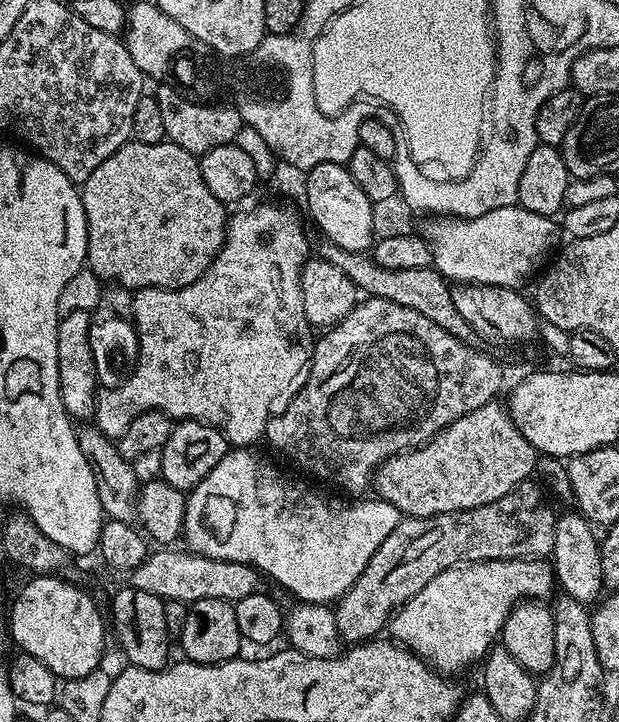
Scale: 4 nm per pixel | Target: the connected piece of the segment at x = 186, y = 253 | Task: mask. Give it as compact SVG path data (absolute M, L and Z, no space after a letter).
M129 142L121 146L117 152L110 154L90 178L82 186L80 200L84 204L84 213L86 214L86 226L88 227L88 258L87 267L92 270L94 275L101 282L108 280L117 280L115 283L121 288L129 290L139 290L141 288L185 288L194 281L212 265L212 259L220 253L220 247L224 244L224 235L228 232L229 213L214 194L210 194L210 189L206 187L206 182L202 182L202 174L197 157L192 156L186 150L182 150L178 145L171 142L162 144L137 144Z

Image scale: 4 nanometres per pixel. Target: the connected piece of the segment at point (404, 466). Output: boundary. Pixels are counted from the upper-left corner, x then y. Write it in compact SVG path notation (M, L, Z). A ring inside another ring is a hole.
M500 402L483 404L478 410L470 410L470 414L462 414L450 426L443 428L432 440L410 452L401 452L392 456L380 465L375 477L374 488L377 488L379 499L390 502L405 517L419 518L422 516L437 516L447 512L461 512L477 508L490 502L498 502L510 490L525 483L532 471L537 471L538 453L530 442L512 423L505 405Z

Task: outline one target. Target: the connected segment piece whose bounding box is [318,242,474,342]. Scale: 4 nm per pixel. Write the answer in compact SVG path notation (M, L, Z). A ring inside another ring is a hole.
M327 242L321 245L319 259L330 262L330 266L338 266L338 270L342 270L342 274L346 274L346 278L350 278L350 282L354 282L356 289L365 297L377 296L383 300L398 302L400 308L418 310L418 314L422 314L422 318L430 318L430 322L434 322L436 329L445 337L465 342L473 339L472 327L468 325L466 318L462 318L462 314L458 314L454 306L449 281L445 280L444 275L437 272L435 267L386 270L378 266L378 262L373 260L371 255L342 250L342 246L334 246Z

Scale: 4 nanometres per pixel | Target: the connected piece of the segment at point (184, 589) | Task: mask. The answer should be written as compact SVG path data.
M160 548L156 551L149 553L143 564L129 573L128 582L131 587L145 590L164 601L174 600L189 604L204 598L218 598L220 601L236 603L261 591L261 575L246 563L210 559L178 548Z

